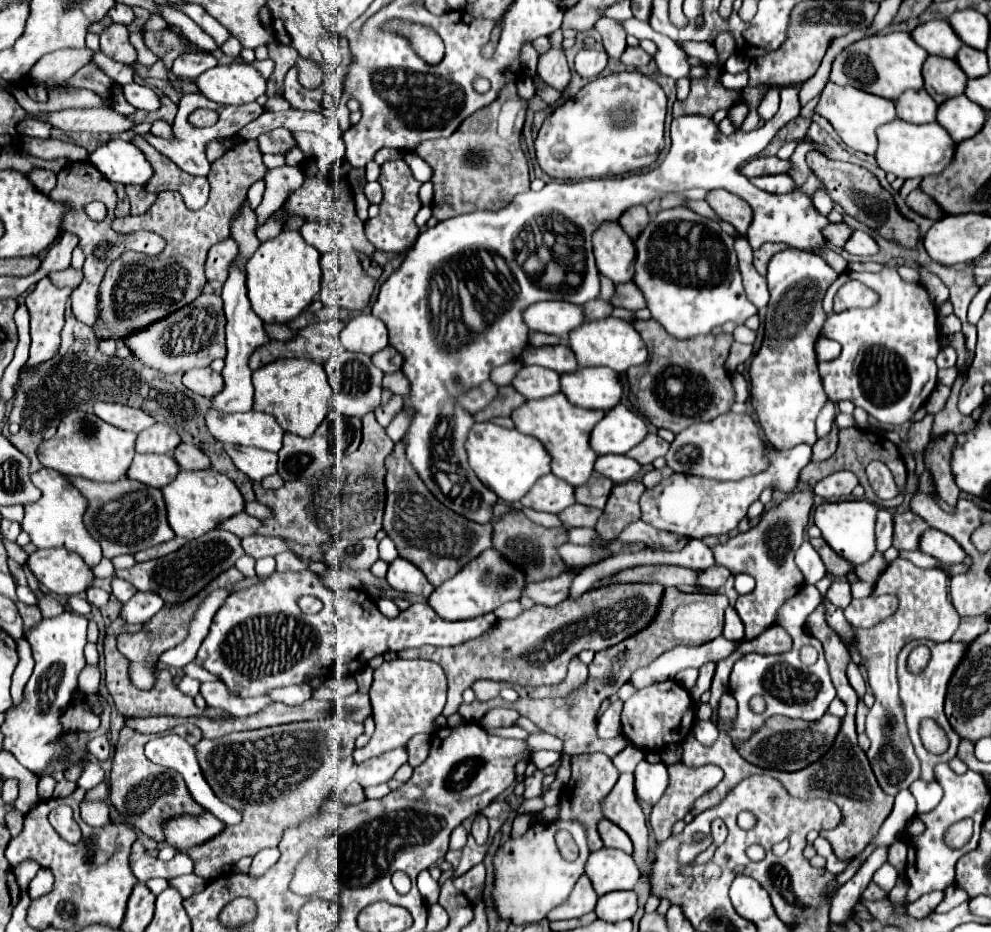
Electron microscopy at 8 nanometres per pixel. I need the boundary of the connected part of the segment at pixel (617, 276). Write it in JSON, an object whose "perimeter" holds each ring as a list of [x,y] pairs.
{"perimeter":[[[618,223],[600,225],[592,237],[592,243],[600,275],[612,279],[616,285],[634,279],[636,247]]]}

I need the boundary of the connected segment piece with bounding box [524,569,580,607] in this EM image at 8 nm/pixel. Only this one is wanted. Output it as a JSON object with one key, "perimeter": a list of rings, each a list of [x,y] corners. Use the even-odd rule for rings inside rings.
{"perimeter":[[[564,569],[558,577],[552,577],[552,579],[544,579],[542,583],[530,583],[524,591],[524,595],[532,597],[536,603],[540,605],[548,605],[548,607],[554,607],[558,605],[560,601],[568,599],[570,595],[570,585],[574,581],[574,577],[578,575],[580,571],[578,569]]]}

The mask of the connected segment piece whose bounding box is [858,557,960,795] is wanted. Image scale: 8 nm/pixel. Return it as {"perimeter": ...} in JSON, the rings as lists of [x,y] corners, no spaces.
{"perimeter":[[[894,559],[888,569],[880,575],[878,583],[876,583],[876,589],[874,589],[874,595],[876,591],[892,591],[898,595],[900,599],[900,609],[890,615],[886,621],[874,625],[872,629],[860,629],[858,631],[858,637],[860,637],[860,653],[864,655],[864,668],[868,673],[868,683],[874,694],[875,701],[866,717],[866,735],[868,739],[872,741],[870,749],[868,749],[868,759],[870,759],[870,765],[874,769],[874,775],[882,787],[882,791],[886,795],[896,795],[900,789],[908,787],[912,781],[916,781],[920,777],[920,761],[918,757],[914,755],[914,749],[912,749],[912,743],[908,739],[908,731],[906,731],[906,723],[904,723],[904,713],[902,713],[902,707],[900,707],[899,689],[897,681],[897,656],[900,653],[900,649],[914,641],[914,639],[932,639],[932,641],[950,641],[950,637],[954,635],[954,631],[958,629],[958,623],[960,623],[960,615],[956,613],[954,605],[950,603],[950,597],[948,597],[948,577],[944,575],[944,571],[940,569],[920,569],[916,567],[912,561],[908,559]]]}

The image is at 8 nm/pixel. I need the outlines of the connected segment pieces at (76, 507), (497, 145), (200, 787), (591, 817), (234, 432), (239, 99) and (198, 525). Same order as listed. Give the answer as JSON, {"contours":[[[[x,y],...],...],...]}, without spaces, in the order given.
{"contours":[[[[42,467],[40,471],[32,473],[32,483],[42,491],[40,501],[24,507],[26,513],[24,513],[22,529],[30,535],[32,543],[38,549],[50,549],[50,547],[70,549],[70,551],[82,555],[90,567],[100,563],[102,549],[94,541],[94,537],[88,533],[88,529],[84,529],[82,517],[86,513],[88,501],[84,501],[82,493],[64,475],[56,473],[56,469],[48,469],[48,467]]],[[[508,83],[496,101],[468,117],[452,137],[424,141],[414,149],[434,169],[432,211],[438,221],[480,209],[502,209],[514,195],[530,189],[528,159],[520,149],[526,107],[528,101],[518,97],[516,84]]],[[[164,735],[164,737],[158,737],[158,739],[152,739],[148,745],[146,745],[146,755],[158,763],[158,765],[164,765],[164,767],[170,767],[170,769],[176,769],[178,773],[182,773],[184,781],[186,781],[186,787],[188,791],[192,793],[194,801],[198,805],[202,805],[206,811],[210,811],[214,817],[218,817],[220,821],[224,821],[226,825],[236,825],[242,821],[240,817],[240,811],[238,809],[232,809],[230,805],[226,805],[224,801],[220,801],[214,793],[212,793],[212,787],[208,785],[198,761],[196,761],[196,747],[190,745],[186,739],[178,737],[178,735]]],[[[602,752],[590,754],[576,755],[571,757],[572,765],[572,781],[568,783],[566,791],[562,791],[562,799],[560,799],[560,817],[564,819],[582,819],[586,823],[588,829],[588,843],[590,843],[590,851],[596,851],[596,825],[598,821],[604,819],[602,815],[602,801],[604,797],[612,791],[612,787],[616,785],[620,772],[612,762],[608,755]]],[[[210,409],[206,415],[206,425],[210,433],[222,443],[248,445],[248,447],[274,451],[274,453],[282,449],[284,429],[268,413],[248,411],[248,413],[236,413],[218,419],[216,411]]],[[[250,63],[216,65],[194,81],[202,95],[222,105],[244,105],[266,91],[266,79]]],[[[216,469],[206,471],[180,471],[178,477],[162,487],[166,509],[168,509],[168,523],[174,529],[178,537],[198,539],[204,533],[216,529],[220,521],[234,517],[236,513],[242,513],[246,507],[246,501],[240,493],[240,489],[222,473]]]]}

